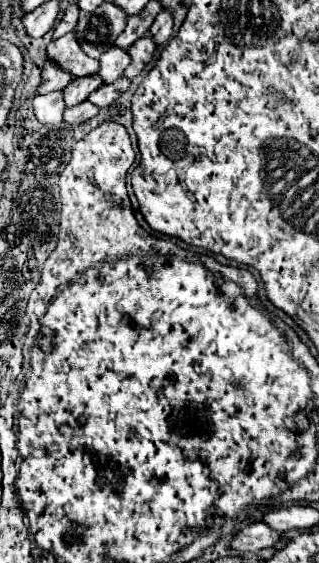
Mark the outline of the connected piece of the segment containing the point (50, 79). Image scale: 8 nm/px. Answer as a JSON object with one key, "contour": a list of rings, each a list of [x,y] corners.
{"contour":[[[51,62],[43,68],[43,84],[39,86],[39,94],[47,94],[53,90],[63,90],[73,78],[65,74],[65,70],[57,70],[57,66],[51,66]]]}

